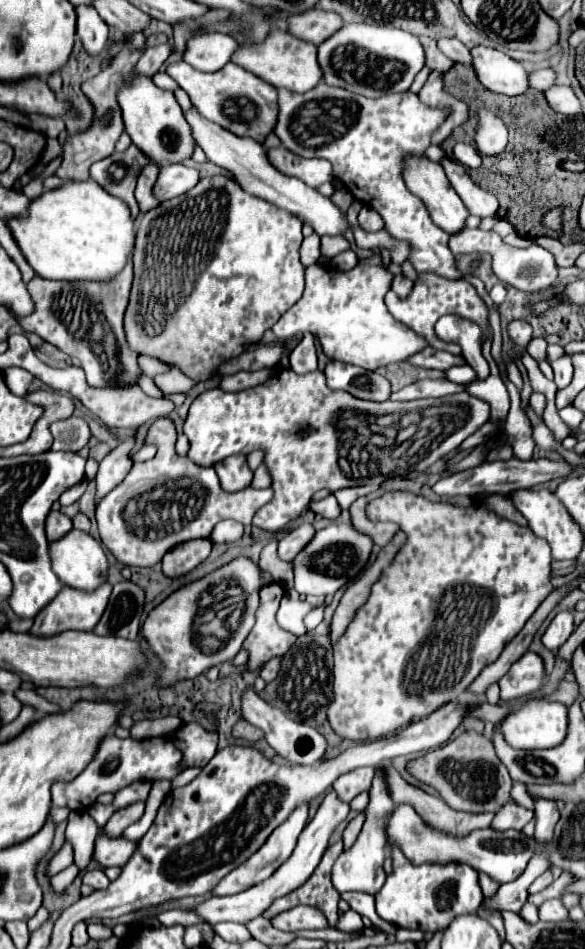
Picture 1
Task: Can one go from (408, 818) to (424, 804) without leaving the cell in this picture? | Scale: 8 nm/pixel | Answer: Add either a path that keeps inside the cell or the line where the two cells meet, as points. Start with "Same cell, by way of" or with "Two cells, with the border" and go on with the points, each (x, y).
Two cells, with the border (395, 806), (399, 804), (411, 805), (431, 828), (448, 832), (455, 836), (466, 836), (476, 829), (485, 829), (491, 826)

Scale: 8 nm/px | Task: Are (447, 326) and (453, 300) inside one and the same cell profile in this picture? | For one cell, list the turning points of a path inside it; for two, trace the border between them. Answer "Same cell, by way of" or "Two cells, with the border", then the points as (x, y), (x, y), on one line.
Two cells, with the border (462, 350), (458, 344), (443, 342), (435, 332), (435, 324), (440, 317), (447, 314), (464, 316), (467, 320), (472, 320), (476, 324)

